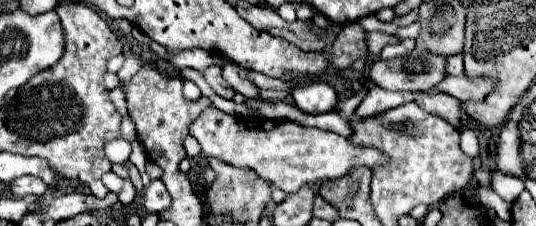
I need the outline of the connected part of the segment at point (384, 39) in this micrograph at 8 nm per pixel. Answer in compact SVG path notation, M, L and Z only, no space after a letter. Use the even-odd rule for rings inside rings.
M366 33L366 45L368 45L368 53L370 59L376 61L380 57L380 49L384 47L384 43L392 43L392 35L386 33Z

